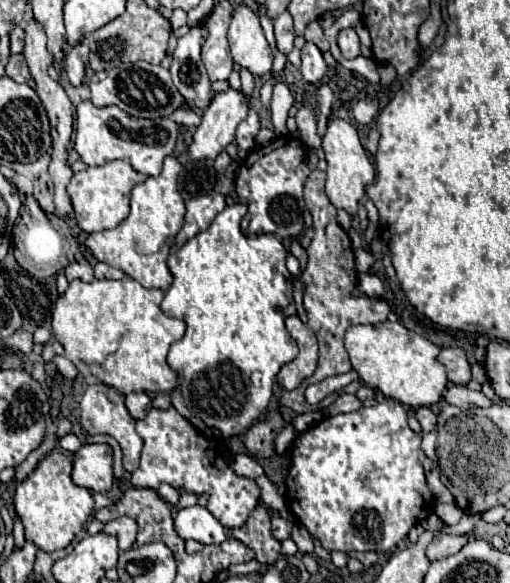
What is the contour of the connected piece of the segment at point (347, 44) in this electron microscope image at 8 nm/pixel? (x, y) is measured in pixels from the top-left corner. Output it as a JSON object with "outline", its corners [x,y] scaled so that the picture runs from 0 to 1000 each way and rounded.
{"outline":[[[692,46],[684,50],[673,50],[665,57],[665,84],[669,84],[669,94],[676,101],[696,101],[708,94],[708,77],[704,77],[704,63],[696,57]]]}

